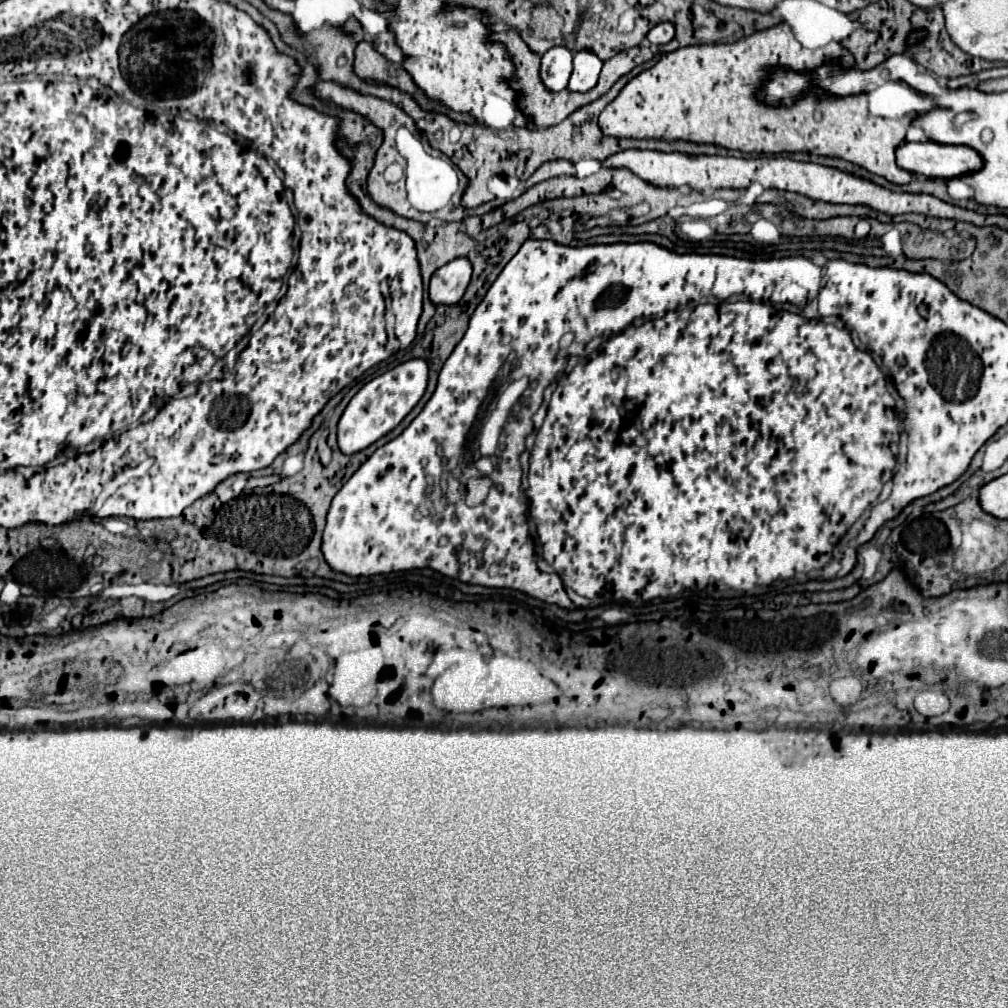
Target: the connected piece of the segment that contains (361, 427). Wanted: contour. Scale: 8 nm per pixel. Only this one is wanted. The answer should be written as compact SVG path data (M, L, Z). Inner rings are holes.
M414 358L396 368L384 372L382 376L368 382L358 394L348 402L340 422L338 422L338 446L344 454L356 454L382 436L386 436L394 426L402 422L404 416L418 404L428 384L429 364L426 360Z

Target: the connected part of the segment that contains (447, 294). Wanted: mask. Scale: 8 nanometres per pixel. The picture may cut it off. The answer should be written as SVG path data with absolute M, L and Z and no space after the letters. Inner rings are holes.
M454 258L432 274L430 300L434 304L458 304L468 282L472 266L468 258Z

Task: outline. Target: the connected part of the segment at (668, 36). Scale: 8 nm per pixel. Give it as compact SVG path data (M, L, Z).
M660 22L658 26L654 26L650 32L648 32L648 42L658 46L658 44L666 44L674 38L674 24L672 22Z

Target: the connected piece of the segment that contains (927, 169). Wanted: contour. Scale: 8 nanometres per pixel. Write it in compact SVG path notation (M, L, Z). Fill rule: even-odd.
M906 142L896 150L898 166L926 178L958 178L982 170L982 156L970 146Z

